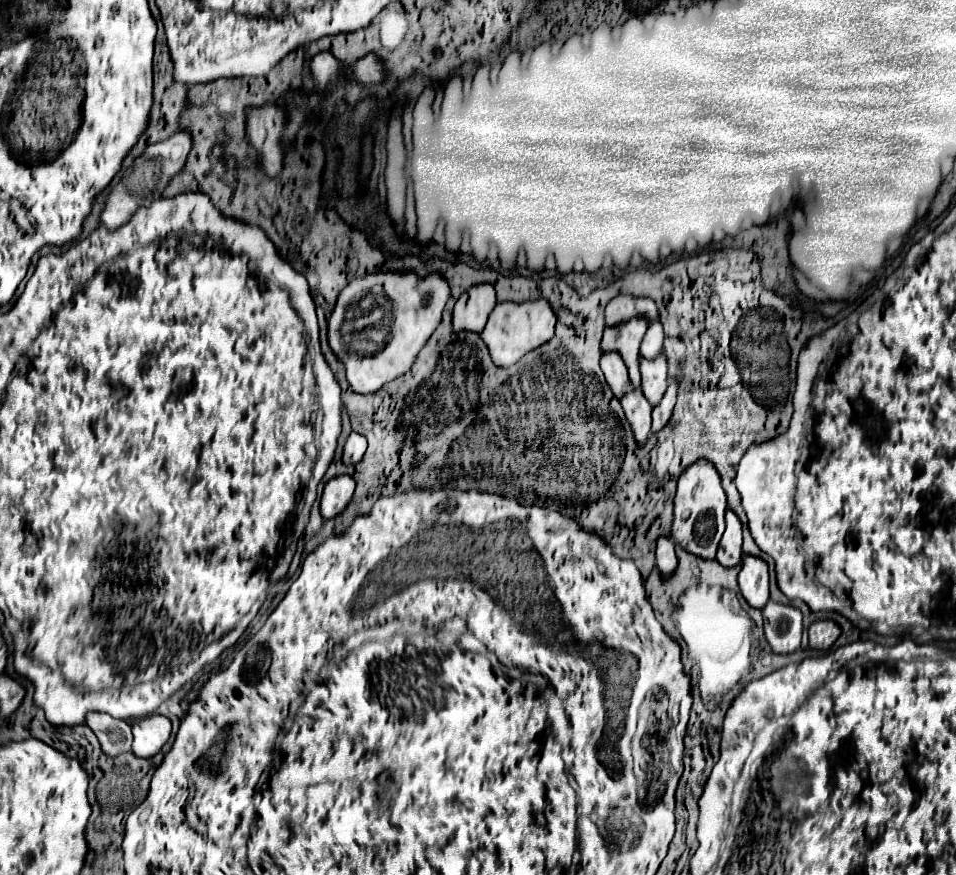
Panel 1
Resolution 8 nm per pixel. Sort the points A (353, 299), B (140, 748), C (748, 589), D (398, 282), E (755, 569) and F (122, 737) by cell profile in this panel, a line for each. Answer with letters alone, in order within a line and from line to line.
A D
B
C E
F

